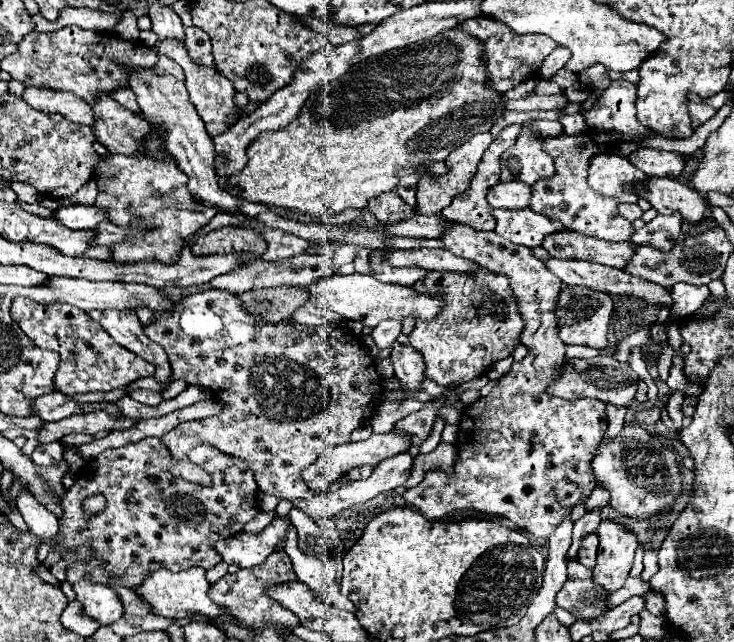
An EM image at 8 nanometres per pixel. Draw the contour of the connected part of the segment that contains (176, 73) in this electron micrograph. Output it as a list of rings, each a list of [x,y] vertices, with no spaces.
[[[159,56],[159,62],[155,64],[153,72],[159,74],[159,76],[167,76],[167,74],[169,74],[169,76],[173,76],[173,78],[177,78],[177,80],[183,80],[183,70],[181,70],[181,66],[179,66],[177,62],[169,60],[167,56]]]

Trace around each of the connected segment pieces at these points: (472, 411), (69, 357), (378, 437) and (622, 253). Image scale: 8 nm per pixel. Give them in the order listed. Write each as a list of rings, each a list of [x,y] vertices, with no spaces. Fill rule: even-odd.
[[[447,222],[445,232],[437,240],[451,254],[511,278],[511,288],[525,320],[521,342],[529,346],[529,354],[499,378],[489,396],[463,410],[457,436],[459,458],[453,472],[427,472],[423,482],[409,488],[403,498],[425,518],[457,518],[455,512],[475,510],[505,516],[533,536],[547,538],[571,514],[575,502],[591,494],[595,478],[589,460],[607,430],[603,402],[593,398],[563,400],[545,392],[551,374],[559,374],[565,358],[565,344],[557,334],[555,316],[563,282],[533,256],[531,248],[517,246],[495,232],[479,232]]]
[[[17,297],[12,302],[10,312],[21,330],[39,348],[59,352],[61,364],[55,376],[55,390],[67,396],[85,392],[109,392],[155,372],[147,360],[113,342],[113,338],[109,338],[109,334],[105,334],[105,330],[101,330],[101,326],[97,326],[97,322],[87,316],[87,312],[77,310],[75,306],[61,302],[39,304],[27,297]]]
[[[391,430],[387,434],[371,434],[371,438],[363,440],[363,442],[349,442],[343,446],[337,446],[333,450],[327,450],[325,454],[321,454],[317,458],[317,462],[313,462],[313,466],[309,466],[307,470],[303,470],[303,478],[309,484],[311,492],[315,494],[325,494],[329,490],[329,486],[343,474],[347,474],[353,466],[363,466],[363,464],[371,464],[377,466],[381,460],[391,458],[399,452],[407,452],[411,448],[411,438],[409,434],[401,434],[399,430]]]
[[[559,230],[557,234],[549,234],[549,238],[545,238],[541,246],[555,258],[587,260],[587,262],[613,266],[613,268],[623,268],[633,254],[631,242],[615,244],[607,240],[589,238],[571,230]]]

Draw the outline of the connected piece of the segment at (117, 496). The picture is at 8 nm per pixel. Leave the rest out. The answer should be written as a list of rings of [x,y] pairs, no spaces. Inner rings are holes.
[[[145,438],[117,449],[108,448],[75,478],[75,484],[65,492],[61,502],[65,508],[61,544],[75,550],[75,556],[87,562],[87,574],[93,582],[107,584],[107,576],[117,574],[125,586],[141,586],[145,574],[153,574],[153,570],[159,568],[181,572],[201,566],[209,570],[221,562],[221,554],[213,550],[213,544],[241,532],[245,524],[259,514],[255,500],[257,484],[243,460],[227,456],[207,444],[193,452],[193,459],[189,451],[188,458],[213,476],[211,488],[175,478],[169,472],[171,456],[161,438]],[[115,462],[127,466],[115,468]],[[95,494],[103,494],[107,506],[97,516],[85,516],[81,510],[83,500]],[[93,518],[95,526],[87,526]],[[89,544],[95,548],[97,560],[89,560]]]

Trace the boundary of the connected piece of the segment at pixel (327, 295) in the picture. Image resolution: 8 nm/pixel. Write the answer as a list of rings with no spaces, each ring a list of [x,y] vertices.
[[[333,274],[327,278],[321,278],[321,282],[311,282],[307,288],[309,298],[319,304],[319,308],[329,308],[337,312],[345,320],[357,320],[363,322],[369,328],[375,328],[381,320],[385,318],[397,318],[401,320],[403,316],[413,316],[421,320],[431,320],[437,316],[441,310],[443,302],[433,296],[419,296],[411,286],[401,286],[401,284],[383,284],[375,280],[373,276],[363,276],[363,274]]]

